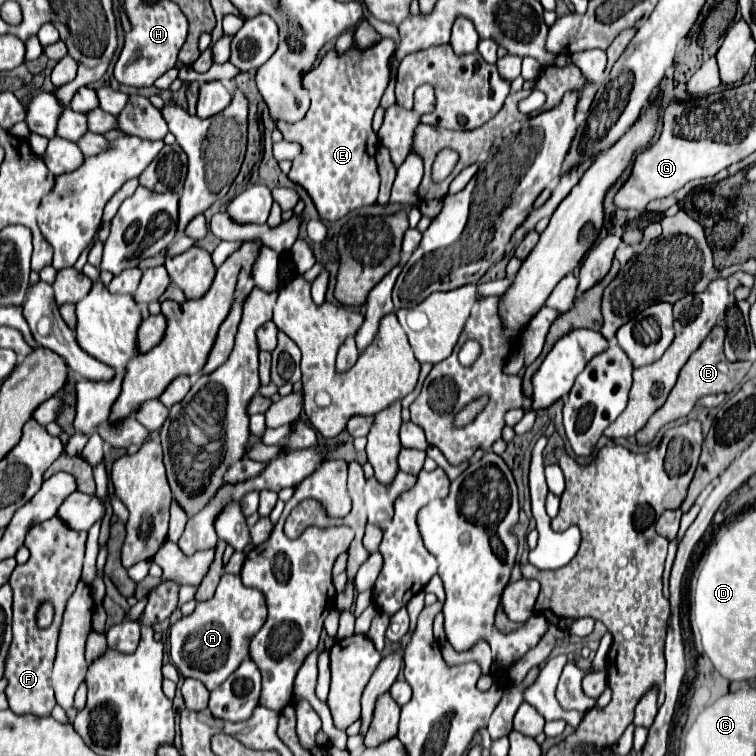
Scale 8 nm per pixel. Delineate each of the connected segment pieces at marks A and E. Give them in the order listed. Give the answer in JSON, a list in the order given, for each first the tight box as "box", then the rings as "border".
[{"box":[170,574,264,690],"border":[[[224,574],[210,600],[198,602],[192,614],[178,618],[170,626],[170,658],[182,676],[198,678],[208,690],[214,690],[248,658],[250,640],[264,620],[264,594],[258,588],[244,586],[236,574]]]},{"box":[276,38,394,222],"border":[[[382,38],[372,48],[352,46],[344,56],[336,56],[336,50],[330,50],[320,64],[304,76],[304,86],[312,96],[306,118],[294,124],[276,122],[284,140],[302,144],[300,156],[292,160],[288,178],[308,190],[322,220],[334,222],[356,208],[376,202],[380,178],[374,156],[379,141],[372,130],[372,116],[388,86],[392,50],[394,42],[388,38]]]}]

